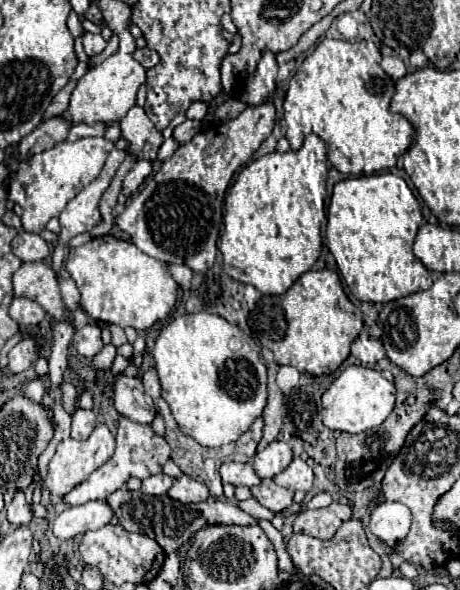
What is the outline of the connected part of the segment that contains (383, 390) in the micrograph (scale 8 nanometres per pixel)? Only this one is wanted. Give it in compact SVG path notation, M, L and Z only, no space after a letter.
M347 366L325 390L322 395L323 424L331 430L357 434L379 426L395 406L395 386L393 382L385 380L381 372L365 368L365 366Z

